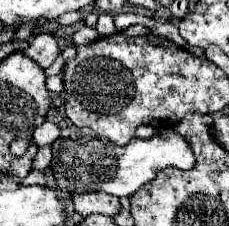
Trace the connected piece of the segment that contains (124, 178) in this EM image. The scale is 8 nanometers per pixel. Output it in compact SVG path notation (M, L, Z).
M68 125L52 143L50 169L56 183L56 193L62 199L72 199L74 195L92 191L104 191L116 197L132 195L146 183L150 183L160 169L170 165L178 169L194 167L194 153L190 151L186 139L174 133L172 129L164 129L162 133L156 133L152 139L132 139L128 145L118 147L108 139L100 139L92 129Z

